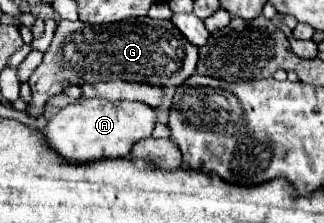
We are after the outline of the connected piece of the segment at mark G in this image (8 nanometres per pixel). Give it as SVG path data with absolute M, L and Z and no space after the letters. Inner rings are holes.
M137 17L133 21L111 25L59 21L55 37L45 51L43 63L29 77L33 99L27 113L31 117L39 117L47 99L59 95L67 85L123 79L157 87L177 87L195 73L197 57L199 49L185 41L185 35L171 21L155 21L151 17Z

